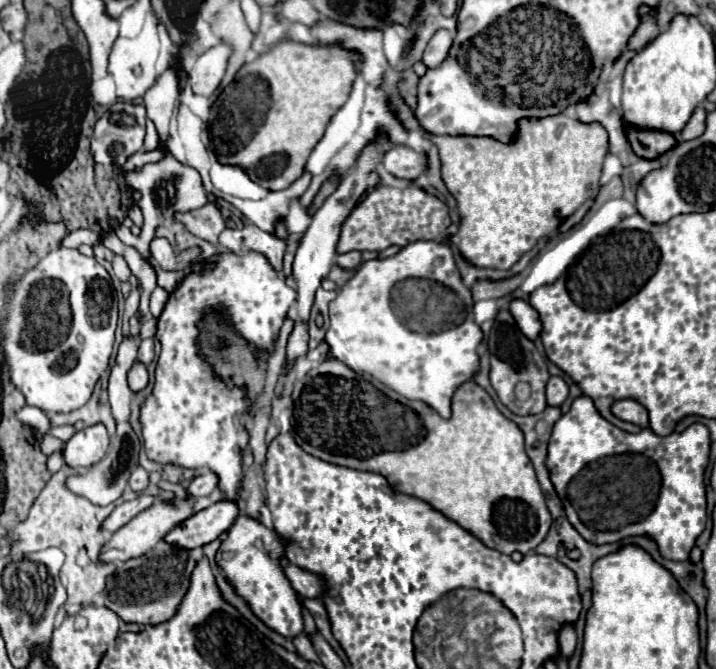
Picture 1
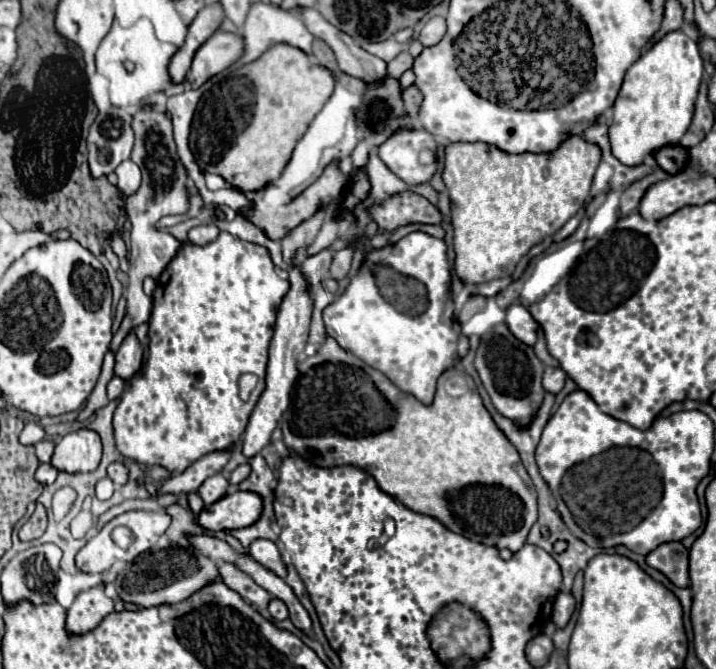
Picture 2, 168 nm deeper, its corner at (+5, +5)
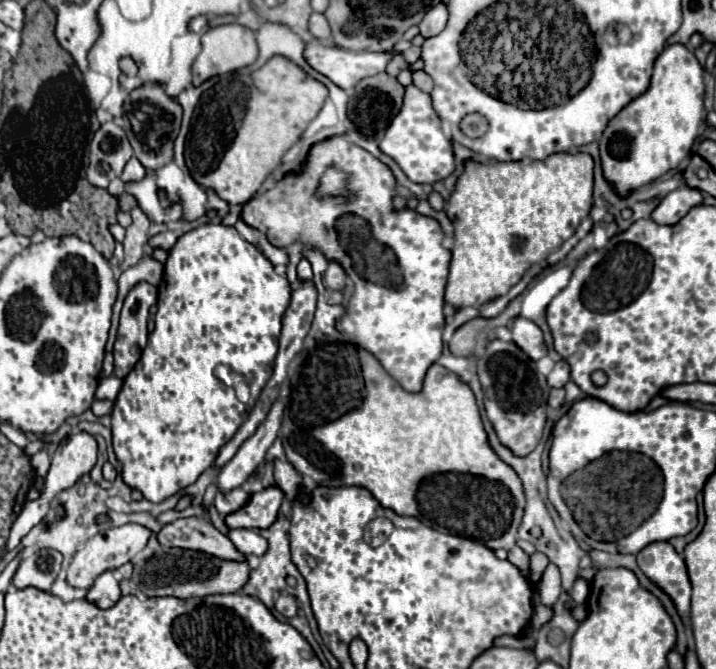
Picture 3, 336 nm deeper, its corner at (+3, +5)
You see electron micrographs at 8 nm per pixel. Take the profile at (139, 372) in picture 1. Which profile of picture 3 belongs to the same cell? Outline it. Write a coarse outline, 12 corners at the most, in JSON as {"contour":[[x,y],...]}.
{"contour":[[139,282],[125,298],[113,348],[117,378],[147,346],[157,288]]}

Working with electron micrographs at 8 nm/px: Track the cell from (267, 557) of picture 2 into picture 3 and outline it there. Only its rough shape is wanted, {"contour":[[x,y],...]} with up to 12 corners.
{"contour":[[247,528],[231,530],[231,542],[247,556],[263,556],[269,542]]}

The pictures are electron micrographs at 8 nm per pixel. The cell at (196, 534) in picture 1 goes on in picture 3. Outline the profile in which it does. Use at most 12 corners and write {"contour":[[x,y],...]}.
{"contour":[[279,488],[251,494],[227,514],[229,528],[269,528],[283,494]]}

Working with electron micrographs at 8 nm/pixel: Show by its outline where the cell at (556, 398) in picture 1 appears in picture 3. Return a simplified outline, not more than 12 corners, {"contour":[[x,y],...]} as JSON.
{"contour":[[555,364],[547,382],[551,388],[563,388],[569,380],[569,364]]}

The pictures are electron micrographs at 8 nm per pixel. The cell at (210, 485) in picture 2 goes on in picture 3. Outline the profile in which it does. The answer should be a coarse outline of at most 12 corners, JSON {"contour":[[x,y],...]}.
{"contour":[[243,488],[215,494],[221,516],[239,510],[249,494]]}

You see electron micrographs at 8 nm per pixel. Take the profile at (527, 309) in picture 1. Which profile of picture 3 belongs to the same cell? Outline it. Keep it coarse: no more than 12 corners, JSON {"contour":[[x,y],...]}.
{"contour":[[513,320],[513,342],[529,358],[547,354],[543,332],[533,320]]}

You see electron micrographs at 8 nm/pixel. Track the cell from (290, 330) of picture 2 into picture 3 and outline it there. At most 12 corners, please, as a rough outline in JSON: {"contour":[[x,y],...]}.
{"contour":[[277,398],[267,418],[217,476],[219,490],[253,474],[281,428],[285,404]]}

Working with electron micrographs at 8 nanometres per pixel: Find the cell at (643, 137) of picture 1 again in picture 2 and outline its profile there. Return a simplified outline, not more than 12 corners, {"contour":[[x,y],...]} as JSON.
{"contour":[[665,146],[655,160],[667,174],[679,174],[687,164],[687,150]]}

